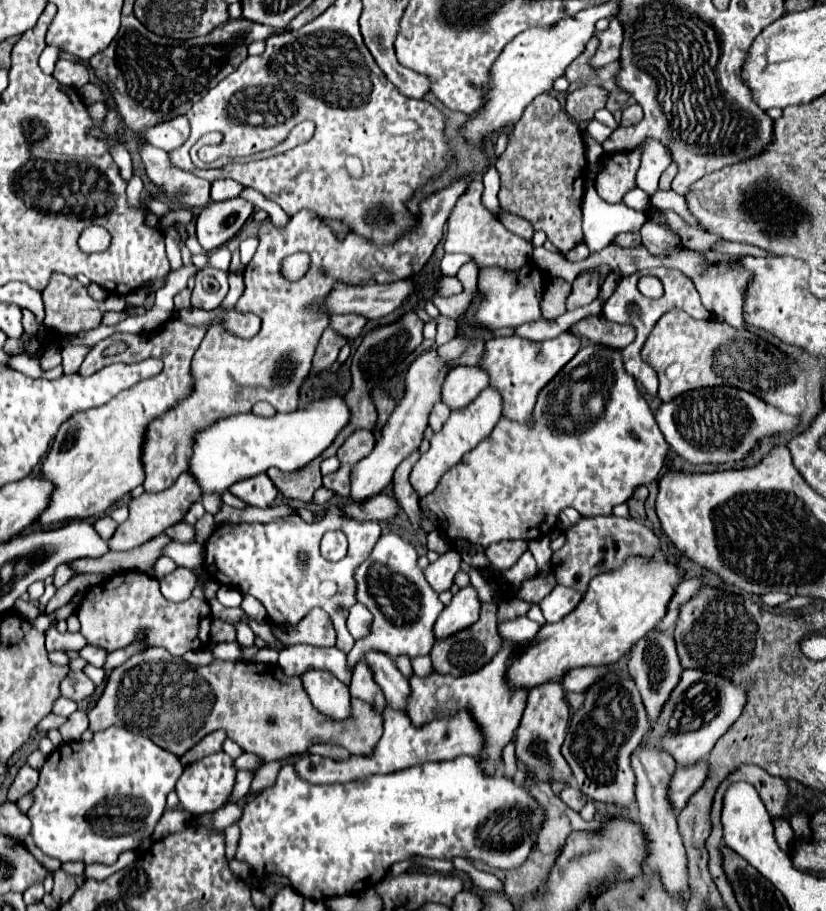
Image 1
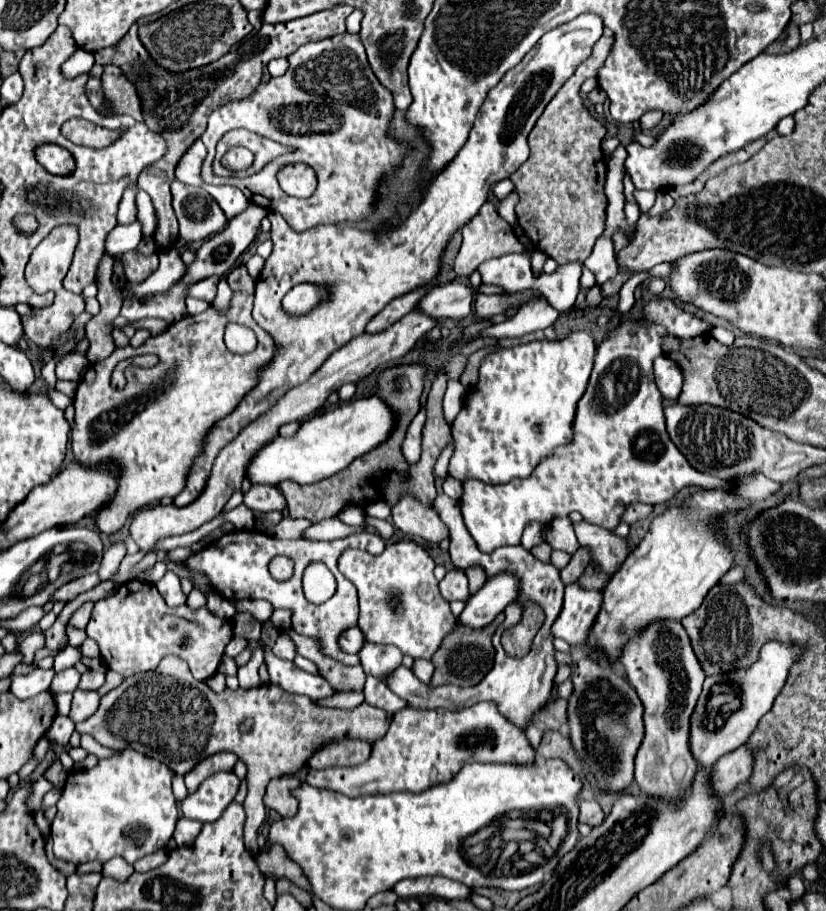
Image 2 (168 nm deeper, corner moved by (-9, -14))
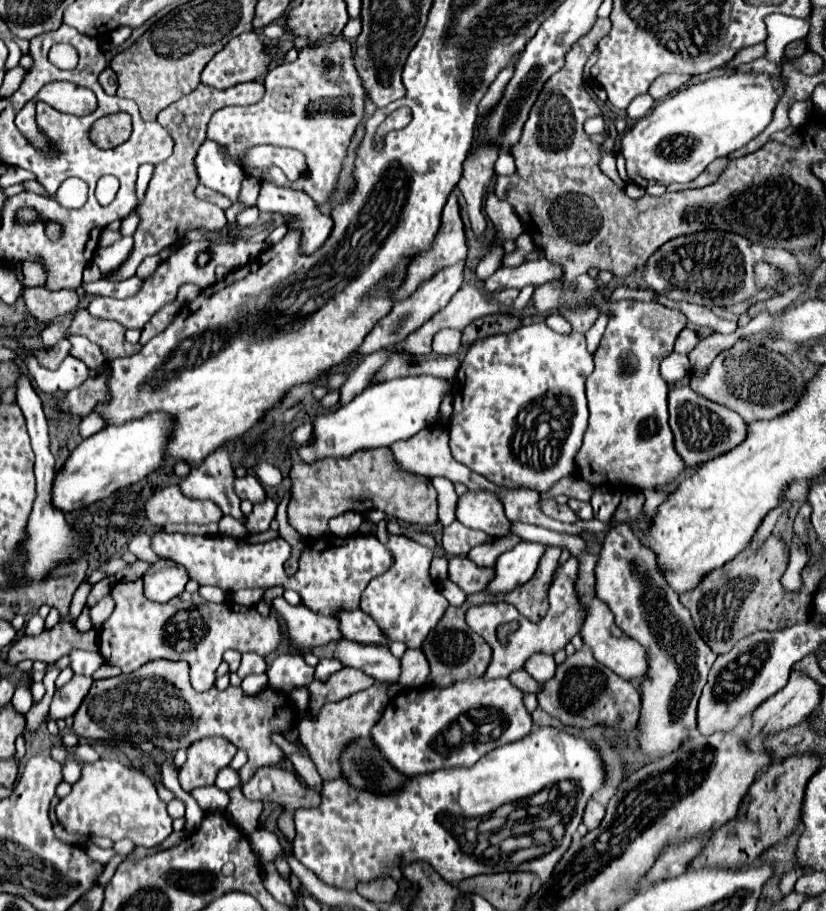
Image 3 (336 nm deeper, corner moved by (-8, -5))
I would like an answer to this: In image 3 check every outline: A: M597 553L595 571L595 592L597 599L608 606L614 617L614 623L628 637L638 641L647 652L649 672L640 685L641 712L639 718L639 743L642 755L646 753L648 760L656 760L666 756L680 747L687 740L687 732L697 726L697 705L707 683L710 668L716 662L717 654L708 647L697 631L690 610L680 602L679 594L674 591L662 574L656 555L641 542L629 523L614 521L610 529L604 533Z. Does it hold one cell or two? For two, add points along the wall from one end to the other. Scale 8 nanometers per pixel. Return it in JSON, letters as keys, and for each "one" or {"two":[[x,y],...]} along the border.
{"A":"one"}

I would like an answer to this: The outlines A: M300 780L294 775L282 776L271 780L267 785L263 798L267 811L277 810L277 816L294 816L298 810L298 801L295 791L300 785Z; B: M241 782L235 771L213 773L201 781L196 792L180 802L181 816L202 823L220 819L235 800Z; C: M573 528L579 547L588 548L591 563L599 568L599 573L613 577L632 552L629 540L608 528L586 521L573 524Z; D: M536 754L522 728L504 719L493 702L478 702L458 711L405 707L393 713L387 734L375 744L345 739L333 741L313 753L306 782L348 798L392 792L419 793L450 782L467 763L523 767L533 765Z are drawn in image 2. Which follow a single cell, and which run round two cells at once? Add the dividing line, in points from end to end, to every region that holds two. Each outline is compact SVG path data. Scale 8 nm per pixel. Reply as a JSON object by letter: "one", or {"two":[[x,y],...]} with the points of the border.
{"A":"one","B":"one","C":"one","D":{"two":[[372,745],[368,757],[356,765],[333,765],[323,769],[310,769]]}}

